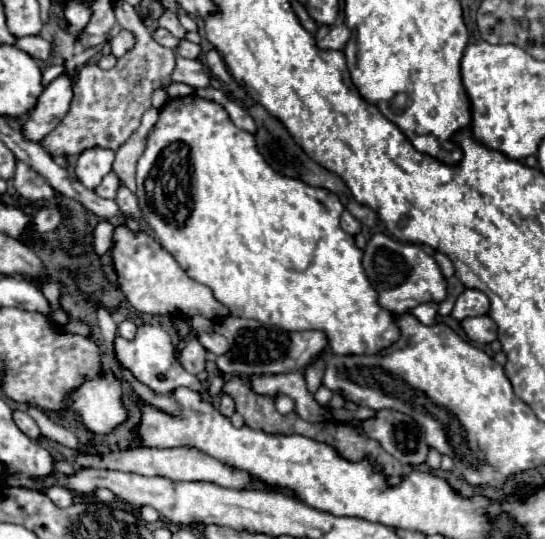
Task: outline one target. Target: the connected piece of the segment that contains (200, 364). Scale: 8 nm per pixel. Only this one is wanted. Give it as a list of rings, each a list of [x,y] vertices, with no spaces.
[[[192,336],[188,340],[188,344],[176,352],[178,356],[178,362],[190,372],[190,374],[198,374],[206,368],[206,350],[202,348],[202,344]]]

